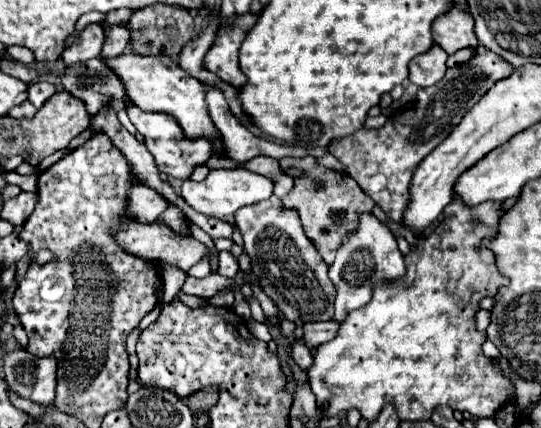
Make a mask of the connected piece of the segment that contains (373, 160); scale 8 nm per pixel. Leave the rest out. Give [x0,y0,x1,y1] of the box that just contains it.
[330,46,514,224]

